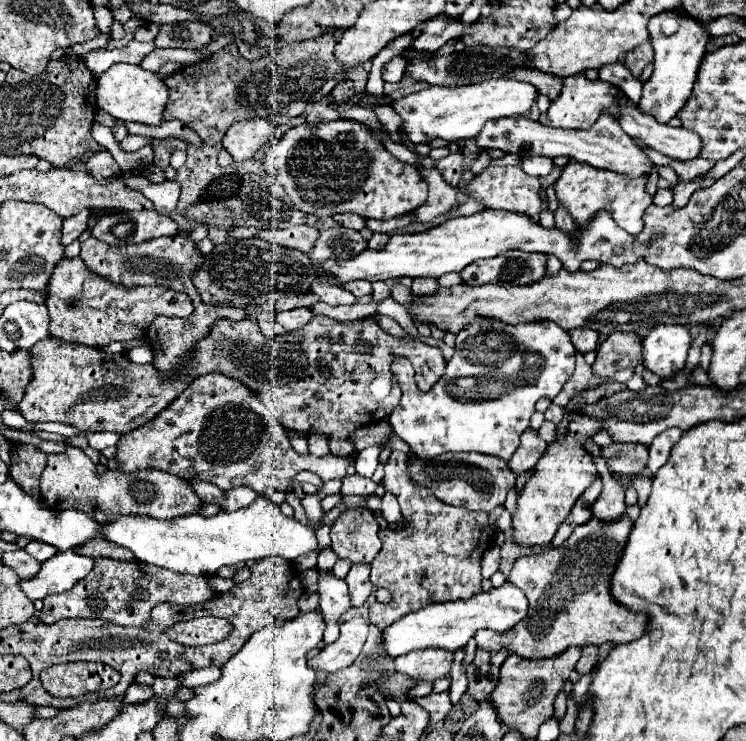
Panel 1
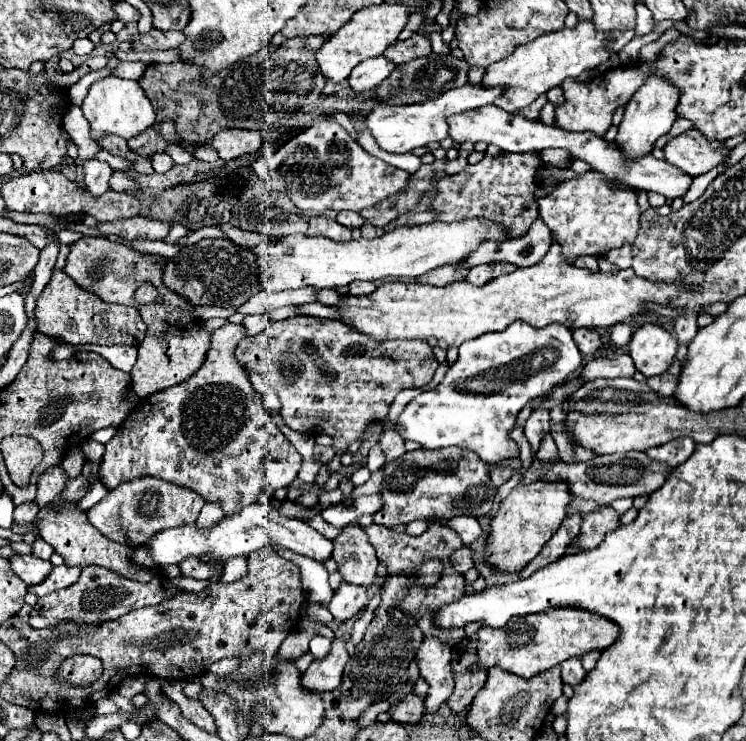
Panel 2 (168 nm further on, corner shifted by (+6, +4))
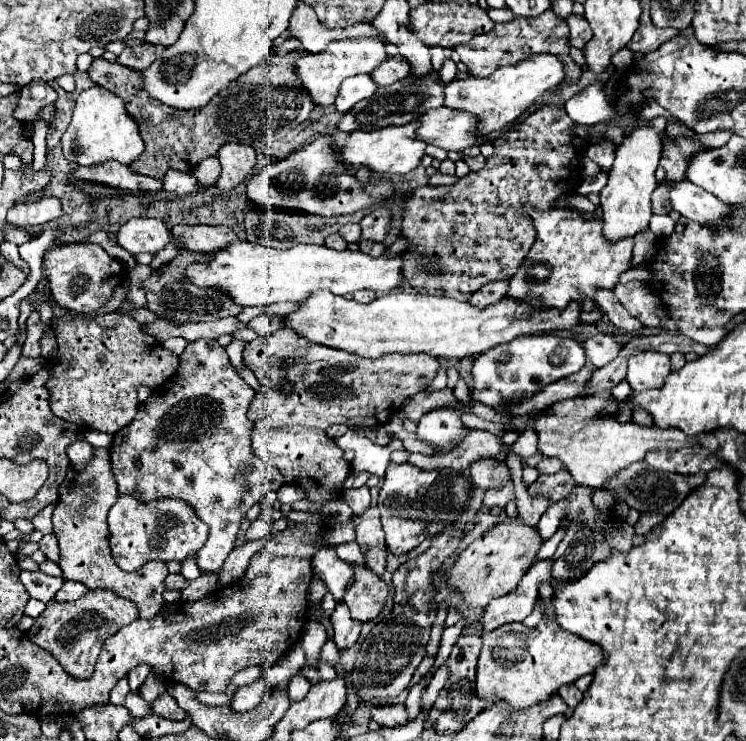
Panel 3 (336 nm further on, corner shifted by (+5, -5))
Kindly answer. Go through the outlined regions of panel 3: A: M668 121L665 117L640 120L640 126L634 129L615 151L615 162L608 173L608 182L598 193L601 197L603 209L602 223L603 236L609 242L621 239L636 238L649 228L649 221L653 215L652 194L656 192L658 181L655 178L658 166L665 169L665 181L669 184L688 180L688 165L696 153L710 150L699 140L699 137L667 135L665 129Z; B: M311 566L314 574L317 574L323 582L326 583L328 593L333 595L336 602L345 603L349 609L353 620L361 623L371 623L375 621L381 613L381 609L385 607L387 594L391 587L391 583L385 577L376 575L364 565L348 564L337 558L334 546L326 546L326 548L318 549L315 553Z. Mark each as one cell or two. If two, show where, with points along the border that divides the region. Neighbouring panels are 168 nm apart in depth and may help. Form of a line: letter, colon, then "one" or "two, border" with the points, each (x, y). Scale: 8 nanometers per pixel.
A: two, border (664, 131), (660, 137), (659, 165)
B: two, border (352, 564), (353, 581), (345, 590), (344, 602)

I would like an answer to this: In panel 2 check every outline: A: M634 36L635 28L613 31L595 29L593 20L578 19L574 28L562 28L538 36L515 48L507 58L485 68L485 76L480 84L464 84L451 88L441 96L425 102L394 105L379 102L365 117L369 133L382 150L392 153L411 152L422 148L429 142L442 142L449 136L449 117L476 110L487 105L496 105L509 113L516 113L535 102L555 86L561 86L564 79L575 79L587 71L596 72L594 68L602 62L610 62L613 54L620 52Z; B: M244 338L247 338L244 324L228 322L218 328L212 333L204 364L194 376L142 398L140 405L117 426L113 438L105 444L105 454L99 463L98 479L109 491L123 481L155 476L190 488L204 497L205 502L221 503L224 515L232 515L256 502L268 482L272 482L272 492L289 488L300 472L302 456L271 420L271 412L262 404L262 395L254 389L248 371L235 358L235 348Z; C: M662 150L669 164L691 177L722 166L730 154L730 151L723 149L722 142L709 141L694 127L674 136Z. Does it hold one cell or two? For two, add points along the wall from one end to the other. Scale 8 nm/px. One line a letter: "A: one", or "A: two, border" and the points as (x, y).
A: two, border (481, 83), (487, 86), (501, 85), (505, 88), (495, 101), (495, 104)
B: one
C: one

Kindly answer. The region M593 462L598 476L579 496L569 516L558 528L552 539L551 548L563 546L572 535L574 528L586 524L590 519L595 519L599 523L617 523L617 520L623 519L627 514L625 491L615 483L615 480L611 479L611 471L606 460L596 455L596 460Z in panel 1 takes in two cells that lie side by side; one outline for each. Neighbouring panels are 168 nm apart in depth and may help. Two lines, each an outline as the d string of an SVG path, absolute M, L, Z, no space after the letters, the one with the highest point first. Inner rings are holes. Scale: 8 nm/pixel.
M596 455L593 462L603 482L603 490L593 504L593 519L599 523L617 523L617 520L623 519L627 514L625 491L611 479L611 471L602 456Z
M597 476L588 489L579 496L579 500L574 504L569 512L566 520L560 525L554 539L552 539L551 548L560 548L565 544L565 541L570 538L574 528L586 524L590 519L593 519L593 504L600 496L603 490L603 482L601 477Z

